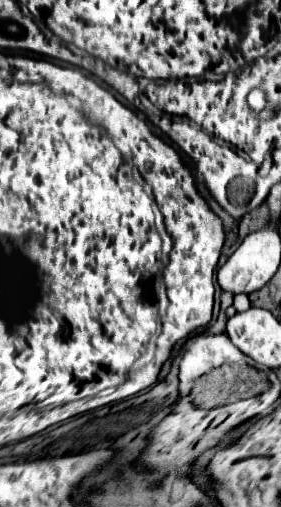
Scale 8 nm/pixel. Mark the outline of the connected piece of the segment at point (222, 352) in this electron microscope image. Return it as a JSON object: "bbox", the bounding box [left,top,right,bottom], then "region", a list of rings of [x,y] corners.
{"bbox":[179,334,251,380],"region":[[[207,334],[187,340],[187,352],[181,358],[179,380],[199,380],[221,364],[251,362],[227,334]]]}

